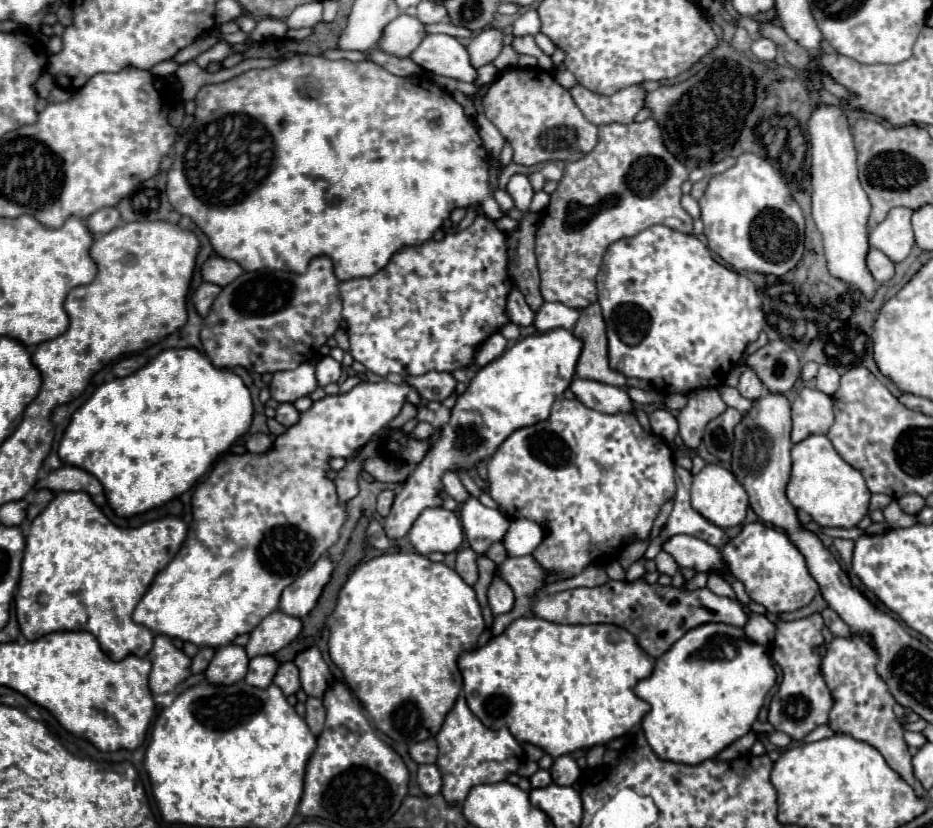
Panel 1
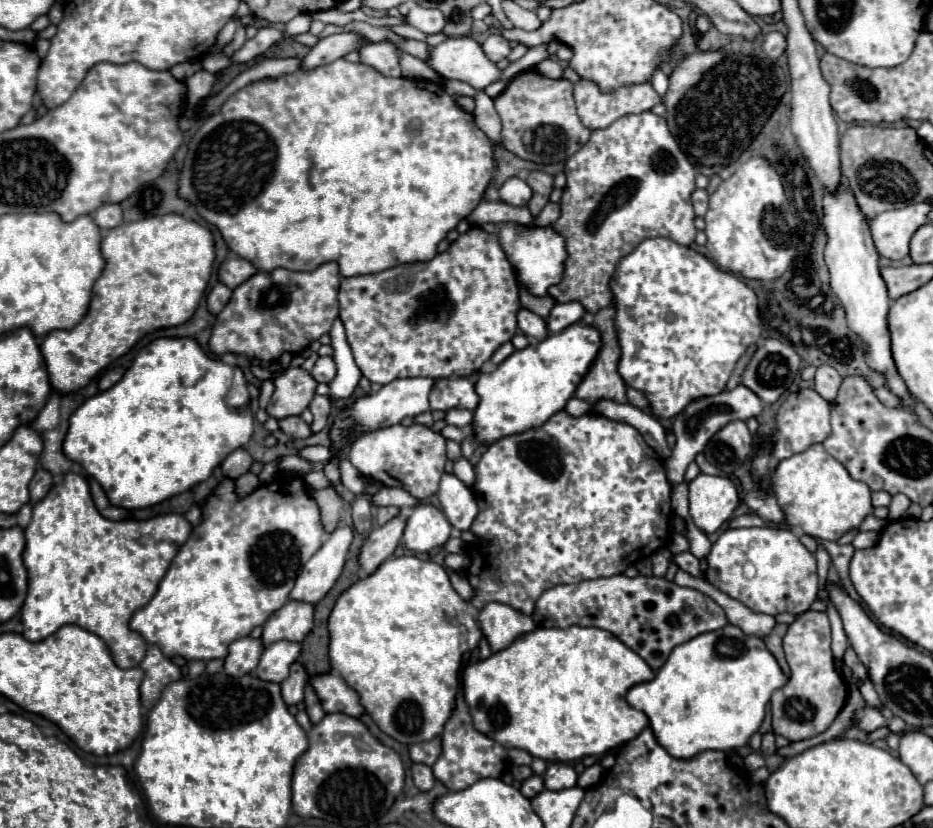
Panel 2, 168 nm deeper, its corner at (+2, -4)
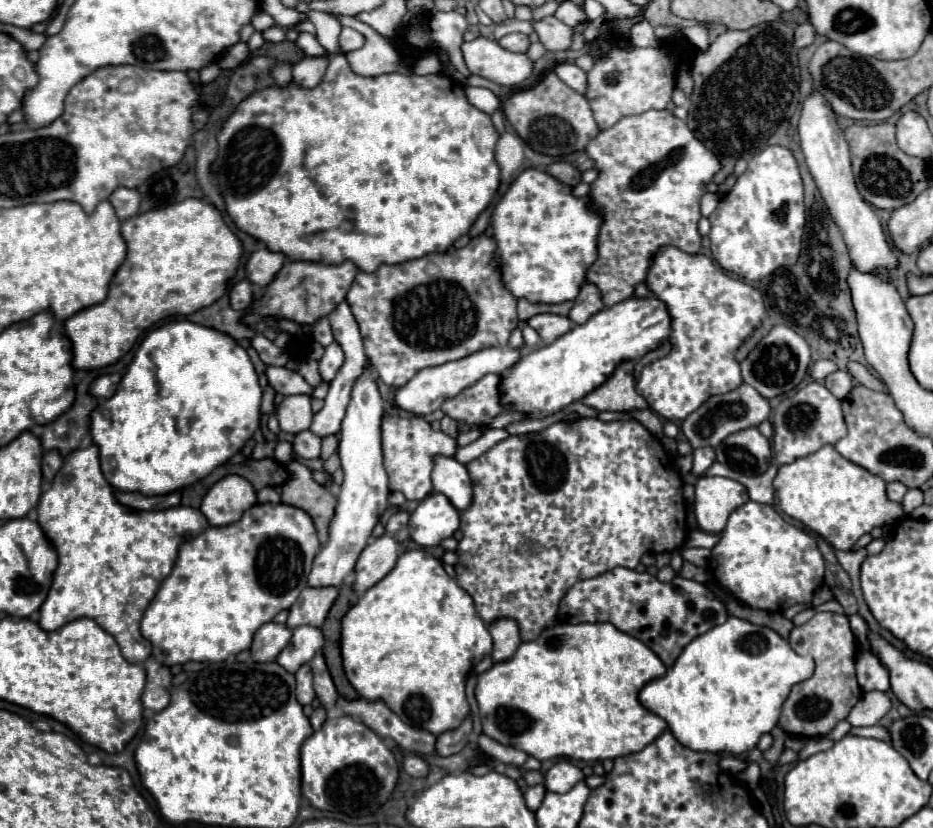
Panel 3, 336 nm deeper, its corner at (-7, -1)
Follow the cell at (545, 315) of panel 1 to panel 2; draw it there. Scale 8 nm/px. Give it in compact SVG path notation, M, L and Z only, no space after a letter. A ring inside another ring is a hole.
M566 302L566 304L556 304L548 316L548 330L550 332L560 332L576 322L580 322L584 318L586 310L582 308L582 304L574 302Z

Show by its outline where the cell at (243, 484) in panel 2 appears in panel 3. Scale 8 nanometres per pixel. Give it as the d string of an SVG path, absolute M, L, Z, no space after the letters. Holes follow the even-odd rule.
M227 475L217 481L201 503L201 513L207 517L209 525L229 525L239 521L239 517L257 503L257 491L253 485L239 475Z

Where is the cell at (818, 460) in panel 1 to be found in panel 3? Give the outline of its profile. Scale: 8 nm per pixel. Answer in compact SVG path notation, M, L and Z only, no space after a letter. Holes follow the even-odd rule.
M825 445L817 453L781 465L773 485L775 505L825 537L835 549L851 549L873 527L897 523L905 517L899 503L887 501L885 481L839 455L833 445Z

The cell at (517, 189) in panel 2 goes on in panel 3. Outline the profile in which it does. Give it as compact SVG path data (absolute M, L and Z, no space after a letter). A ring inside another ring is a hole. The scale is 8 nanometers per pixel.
M525 169L495 205L491 225L493 239L497 241L493 265L503 269L503 281L515 297L525 297L533 303L563 303L577 297L581 285L585 283L585 273L597 257L597 233L601 225L601 215L589 211L587 197L577 199L571 195L571 187L561 185L551 175L539 169Z

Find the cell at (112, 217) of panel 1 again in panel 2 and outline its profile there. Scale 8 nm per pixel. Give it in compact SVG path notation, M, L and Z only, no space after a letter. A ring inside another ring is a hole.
M102 204L102 208L94 210L92 218L96 220L96 224L102 230L110 230L110 228L116 228L118 224L122 224L122 208L120 208L120 204Z

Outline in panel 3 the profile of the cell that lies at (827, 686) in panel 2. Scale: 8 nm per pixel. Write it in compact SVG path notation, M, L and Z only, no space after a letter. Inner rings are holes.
M817 613L805 625L793 627L789 645L795 653L813 657L815 673L791 689L783 703L779 725L787 735L825 737L861 699L861 689L855 681L855 637L849 629L849 621L841 613Z

